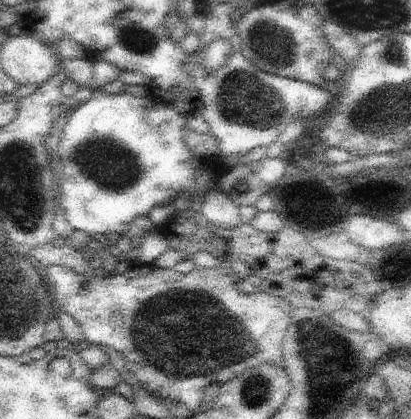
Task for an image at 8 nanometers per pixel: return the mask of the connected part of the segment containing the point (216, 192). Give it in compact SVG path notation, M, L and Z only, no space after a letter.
M214 184L202 198L201 212L217 227L232 230L238 224L242 224L239 206L236 206L228 194L222 192L222 186Z

